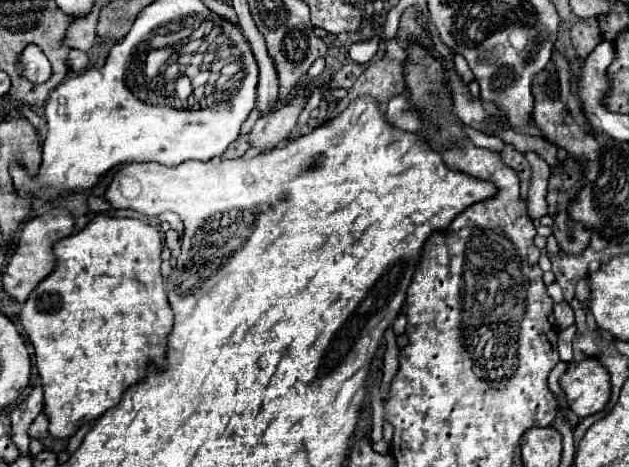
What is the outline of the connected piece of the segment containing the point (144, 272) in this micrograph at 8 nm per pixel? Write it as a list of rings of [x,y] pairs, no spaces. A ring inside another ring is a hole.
[[[95,214],[83,230],[59,240],[53,246],[53,254],[55,254],[53,272],[37,284],[37,288],[29,294],[25,306],[21,308],[21,326],[23,326],[25,334],[29,336],[33,348],[35,348],[35,362],[37,362],[37,370],[39,370],[43,390],[45,390],[45,414],[49,416],[49,434],[51,436],[69,438],[71,434],[75,434],[75,430],[83,422],[97,420],[109,408],[119,404],[121,394],[131,384],[145,378],[145,368],[147,368],[149,362],[163,362],[165,360],[165,334],[171,332],[173,310],[167,302],[167,294],[165,294],[165,288],[163,288],[163,278],[161,278],[161,272],[159,272],[161,248],[163,248],[163,236],[161,236],[159,228],[141,222],[139,218],[119,218],[119,216],[107,216],[107,214]]]

